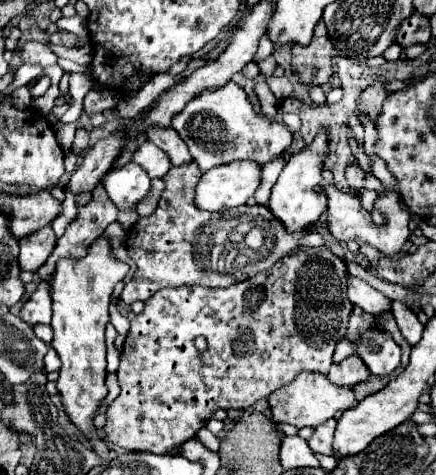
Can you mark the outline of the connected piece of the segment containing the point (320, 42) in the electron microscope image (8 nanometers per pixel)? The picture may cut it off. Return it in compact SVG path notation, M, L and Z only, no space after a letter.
M319 22L319 26L313 32L311 44L293 46L293 60L291 60L293 70L299 74L301 82L323 84L333 74L333 64L331 64L333 54L335 54L335 50L327 36L327 30Z

